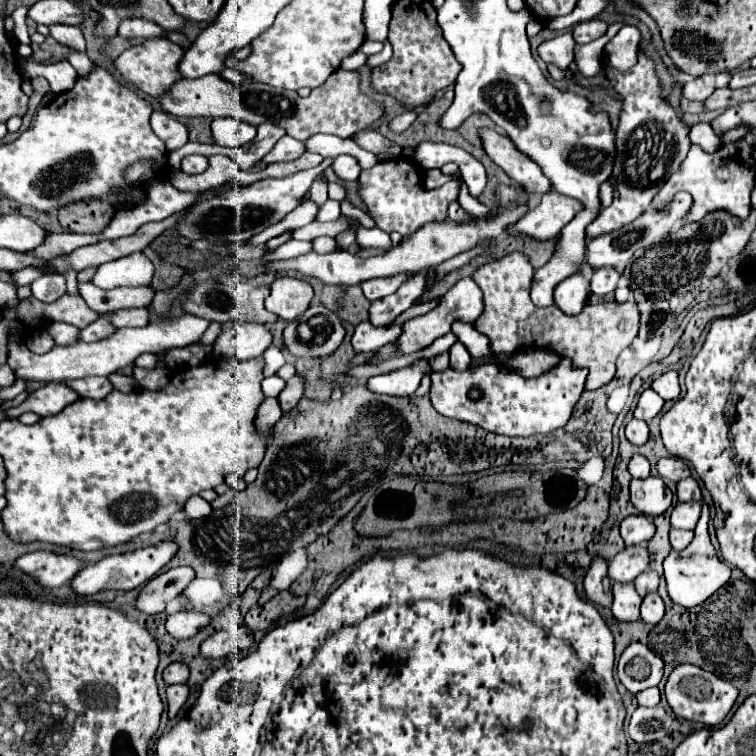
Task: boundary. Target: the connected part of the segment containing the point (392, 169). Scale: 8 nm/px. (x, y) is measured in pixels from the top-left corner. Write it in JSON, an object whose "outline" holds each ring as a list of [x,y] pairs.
{"outline":[[[409,159],[379,161],[375,167],[363,169],[359,177],[359,197],[365,203],[367,215],[375,221],[375,227],[387,233],[397,231],[401,237],[411,235],[425,223],[445,221],[447,207],[451,201],[457,201],[459,189],[461,181],[457,179],[447,181],[439,189],[425,189],[419,165],[411,163]]]}

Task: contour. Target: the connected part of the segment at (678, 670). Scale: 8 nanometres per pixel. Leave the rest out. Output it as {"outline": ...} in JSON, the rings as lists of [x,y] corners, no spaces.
{"outline":[[[685,663],[685,665],[677,665],[671,671],[671,675],[667,677],[665,697],[667,697],[667,703],[669,703],[671,711],[677,717],[687,719],[687,721],[697,721],[697,723],[703,723],[707,727],[715,727],[733,709],[733,703],[737,699],[737,689],[731,683],[719,679],[717,675]]]}

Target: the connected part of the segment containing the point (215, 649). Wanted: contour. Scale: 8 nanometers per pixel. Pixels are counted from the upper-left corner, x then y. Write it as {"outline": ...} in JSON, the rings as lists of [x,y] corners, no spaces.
{"outline":[[[225,631],[213,633],[211,637],[207,637],[207,639],[201,643],[201,655],[207,657],[207,659],[225,657],[225,653],[223,653],[223,643],[225,643],[225,639],[227,639],[227,633],[225,633]]]}

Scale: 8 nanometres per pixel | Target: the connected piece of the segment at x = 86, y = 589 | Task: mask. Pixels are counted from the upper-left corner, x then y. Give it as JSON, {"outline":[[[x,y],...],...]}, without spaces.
{"outline":[[[163,541],[155,547],[145,547],[145,549],[137,549],[137,551],[129,551],[123,555],[109,555],[93,565],[85,565],[69,583],[69,587],[77,593],[77,595],[93,595],[97,591],[103,589],[115,589],[115,591],[131,591],[143,583],[147,583],[149,579],[153,579],[161,567],[165,567],[171,557],[175,555],[177,545],[173,541]]]}

